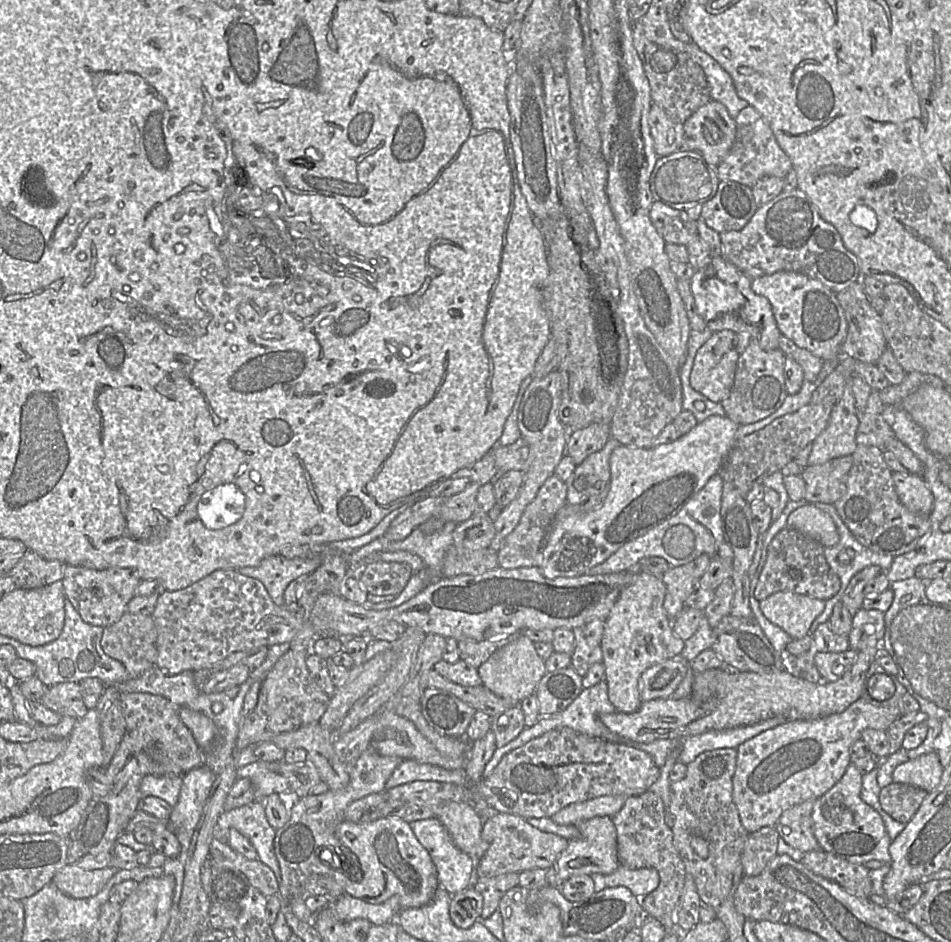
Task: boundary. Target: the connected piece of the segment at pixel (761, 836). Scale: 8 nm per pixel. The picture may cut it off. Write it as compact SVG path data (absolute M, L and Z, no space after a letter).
M775 826L763 827L749 834L741 857L743 874L746 876L759 875L778 855L779 839L780 836Z

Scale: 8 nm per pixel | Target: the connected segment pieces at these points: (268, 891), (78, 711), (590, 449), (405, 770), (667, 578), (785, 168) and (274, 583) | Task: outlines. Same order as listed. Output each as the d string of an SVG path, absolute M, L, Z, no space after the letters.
M238 854L237 859L229 861L232 861L234 866L246 876L250 884L257 888L265 897L270 898L278 894L278 881L274 872L260 860L248 860Z
M64 682L48 687L40 701L61 716L74 719L81 719L88 712L77 682Z
M592 423L585 428L570 431L566 454L578 465L592 453L603 449L610 437L609 425L604 423Z
M403 760L386 782L384 791L414 781L446 782L472 789L472 781L464 768L447 770L415 760Z
M701 554L695 560L685 565L672 567L661 575L666 586L664 608L671 620L674 620L685 609L686 599L698 584L711 560L709 555Z
M752 106L743 108L734 119L736 139L726 158L717 166L721 181L733 181L752 187L763 177L775 176L784 179L792 170L792 162L779 146L766 120Z
M275 555L263 559L257 566L242 567L234 571L262 582L274 603L277 605L284 605L284 593L290 583L302 576L312 573L321 565L321 561L320 557L284 558L282 556Z

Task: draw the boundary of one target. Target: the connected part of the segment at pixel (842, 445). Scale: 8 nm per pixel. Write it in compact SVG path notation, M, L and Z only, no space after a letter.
M850 380L841 399L832 407L825 429L812 442L808 466L852 455L857 447L859 419Z

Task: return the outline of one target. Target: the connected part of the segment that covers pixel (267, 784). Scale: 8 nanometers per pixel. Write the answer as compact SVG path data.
M249 746L237 754L237 778L251 780L257 801L262 801L273 794L287 793L286 800L291 804L295 799L290 795L288 780L276 772L275 761L254 761L253 749L255 746Z

